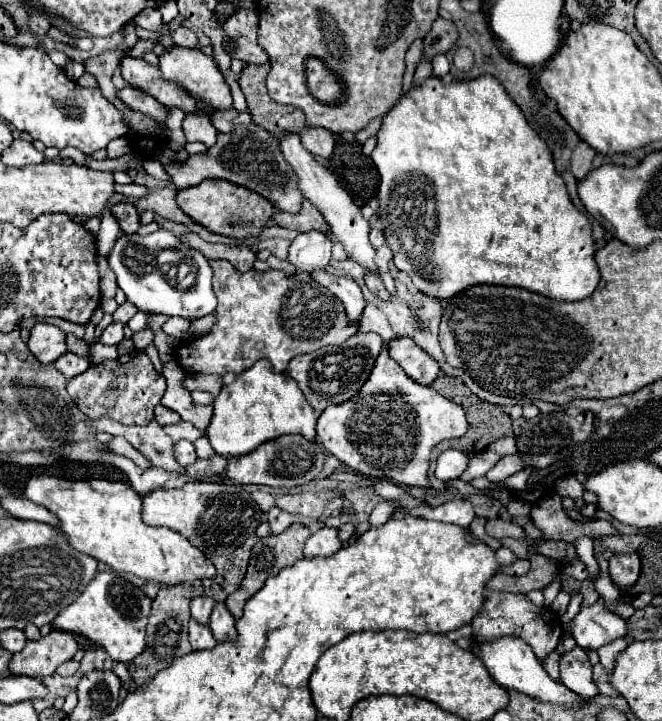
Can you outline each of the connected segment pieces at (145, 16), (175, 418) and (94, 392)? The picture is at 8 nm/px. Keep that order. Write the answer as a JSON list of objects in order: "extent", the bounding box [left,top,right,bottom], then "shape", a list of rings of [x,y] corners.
[{"extent":[133,10,161,34],"shape":[[[145,10],[145,12],[137,14],[133,20],[135,20],[137,26],[161,34],[161,16],[159,16],[159,10]]]},{"extent":[155,406,181,426],"shape":[[[157,406],[155,408],[155,420],[161,424],[161,426],[169,426],[169,424],[177,424],[181,418],[179,418],[179,414],[175,414],[175,412],[171,412],[169,408],[165,408],[165,406]]]},{"extent":[67,352,165,426],"shape":[[[139,352],[125,364],[119,360],[105,360],[101,364],[89,366],[89,370],[67,382],[67,392],[79,410],[85,412],[91,420],[111,418],[121,424],[143,426],[153,420],[153,408],[159,404],[165,392],[165,378],[155,372],[147,354]]]}]

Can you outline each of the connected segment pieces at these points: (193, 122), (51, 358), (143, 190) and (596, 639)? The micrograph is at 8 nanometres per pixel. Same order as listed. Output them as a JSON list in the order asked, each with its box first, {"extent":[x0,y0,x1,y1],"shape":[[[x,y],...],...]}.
[{"extent":[183,114,217,146],"shape":[[[191,114],[185,118],[183,132],[187,142],[203,142],[205,146],[213,146],[217,138],[217,130],[213,128],[211,120],[203,114]]]},{"extent":[27,322,67,364],"shape":[[[39,322],[33,326],[29,342],[27,342],[29,350],[37,356],[39,362],[43,364],[51,364],[55,362],[61,354],[67,352],[65,346],[65,332],[59,330],[57,326]]]},{"extent":[115,182,149,200],"shape":[[[131,182],[131,184],[127,184],[127,186],[115,184],[115,192],[119,192],[119,194],[125,194],[125,196],[131,196],[131,198],[139,200],[139,198],[145,198],[145,196],[149,194],[149,188],[147,188],[147,186],[141,186],[141,184]]]},{"extent":[571,602,627,648],"shape":[[[595,602],[589,608],[581,608],[571,624],[571,634],[581,648],[601,648],[615,638],[627,638],[627,620],[607,612],[603,602]]]}]

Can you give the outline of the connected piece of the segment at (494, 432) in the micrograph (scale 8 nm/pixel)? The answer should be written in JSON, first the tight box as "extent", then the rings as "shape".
{"extent":[428,376,513,493],"shape":[[[440,376],[433,384],[433,388],[439,394],[443,395],[457,404],[463,406],[465,414],[467,414],[467,422],[469,422],[469,428],[467,428],[467,434],[463,434],[463,438],[455,438],[455,440],[447,440],[447,442],[439,442],[439,446],[435,446],[435,450],[431,452],[431,464],[428,471],[428,479],[431,484],[431,488],[435,490],[435,493],[443,492],[445,482],[437,479],[434,475],[436,468],[436,458],[443,452],[443,450],[449,450],[449,448],[455,448],[463,454],[475,454],[475,452],[481,452],[485,450],[491,442],[503,438],[503,436],[513,436],[513,430],[511,430],[511,416],[501,408],[501,406],[495,406],[495,404],[489,404],[489,402],[481,402],[471,390],[465,384],[457,384],[453,377]]]}

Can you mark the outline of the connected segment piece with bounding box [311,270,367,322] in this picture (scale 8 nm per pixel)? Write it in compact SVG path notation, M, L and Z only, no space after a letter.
M315 270L315 272L311 272L311 276L313 276L321 286L325 286L327 290L331 290L331 292L343 302L345 312L347 312L347 318L349 318L351 322L359 322L359 320L361 320L367 302L365 302L365 298L363 298L361 288L357 286L357 282L355 282L353 278L333 276L333 274L323 272L323 270Z

